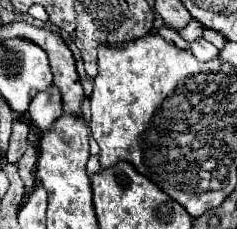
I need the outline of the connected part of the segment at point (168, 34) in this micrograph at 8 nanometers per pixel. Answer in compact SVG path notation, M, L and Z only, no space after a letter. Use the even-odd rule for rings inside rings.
M164 25L164 27L160 27L160 29L158 29L158 33L160 33L166 41L174 43L176 47L180 47L180 49L188 49L188 43L186 43L186 41L184 41L184 39L174 31L174 29L170 29L170 27L166 27L166 25Z

